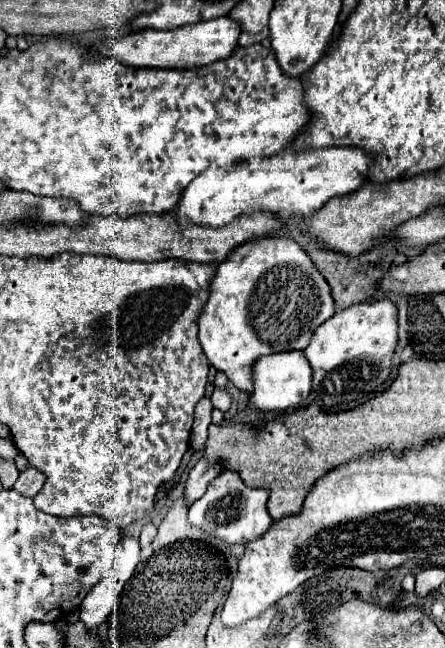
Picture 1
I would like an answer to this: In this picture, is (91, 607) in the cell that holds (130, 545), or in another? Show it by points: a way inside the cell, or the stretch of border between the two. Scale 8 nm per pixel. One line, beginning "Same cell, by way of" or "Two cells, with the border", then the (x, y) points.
Same cell, by way of (116, 574), (109, 584), (109, 592)

